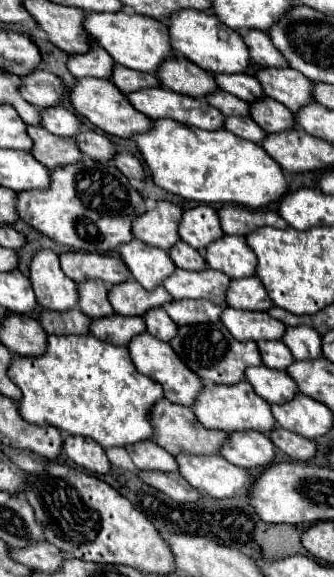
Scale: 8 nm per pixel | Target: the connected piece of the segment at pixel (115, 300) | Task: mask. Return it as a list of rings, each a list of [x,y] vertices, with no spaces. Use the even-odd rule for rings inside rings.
[[[134,280],[112,286],[108,298],[110,298],[116,314],[120,314],[120,316],[144,316],[148,310],[162,308],[164,304],[174,300],[164,290],[164,286],[158,286],[156,290],[144,290]]]

